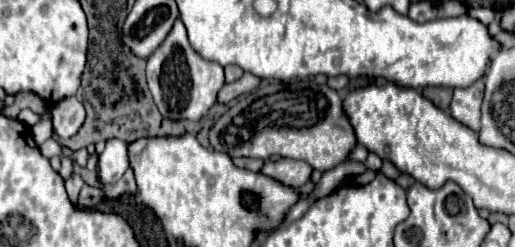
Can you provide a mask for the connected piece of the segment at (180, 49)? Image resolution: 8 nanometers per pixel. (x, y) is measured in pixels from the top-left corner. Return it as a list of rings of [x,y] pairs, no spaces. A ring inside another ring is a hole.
[[[176,20],[166,40],[148,58],[146,78],[148,78],[148,88],[156,106],[166,118],[198,120],[216,102],[216,94],[224,86],[224,68],[216,62],[208,62],[202,56],[198,56],[190,48],[182,20]]]

